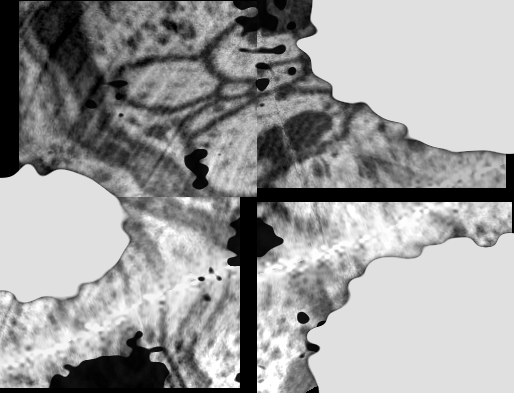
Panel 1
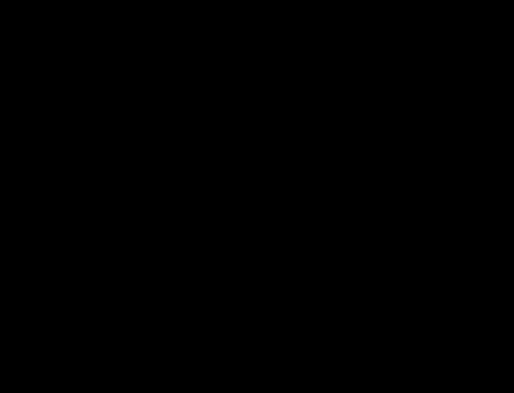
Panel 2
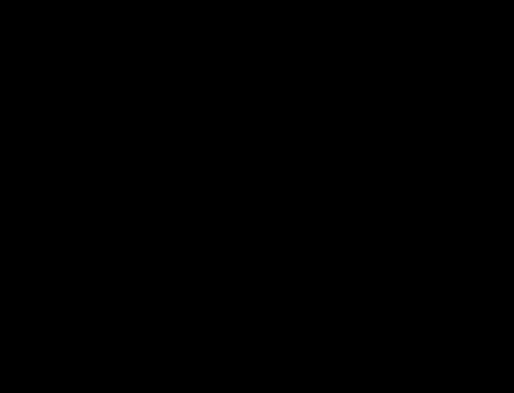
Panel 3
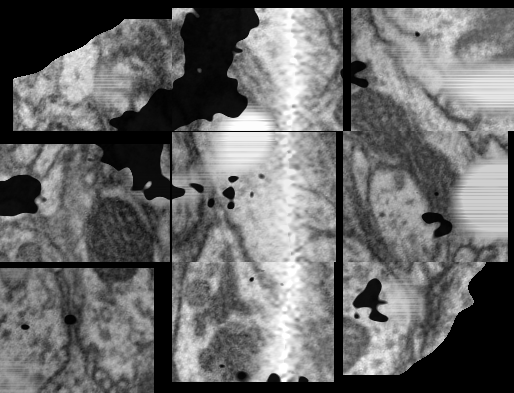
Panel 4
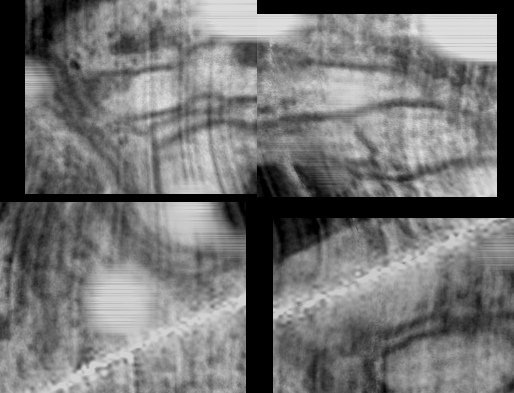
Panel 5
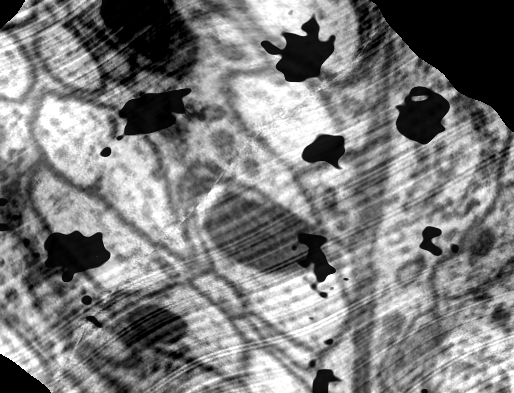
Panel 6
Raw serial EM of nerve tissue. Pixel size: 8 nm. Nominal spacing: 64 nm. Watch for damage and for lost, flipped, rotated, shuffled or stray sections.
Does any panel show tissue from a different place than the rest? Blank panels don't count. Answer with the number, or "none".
4

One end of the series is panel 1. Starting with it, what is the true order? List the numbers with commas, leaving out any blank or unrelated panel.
1, 5, 6

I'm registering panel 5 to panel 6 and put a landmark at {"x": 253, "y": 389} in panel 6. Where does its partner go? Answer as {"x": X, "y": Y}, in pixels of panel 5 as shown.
{"x": 153, "y": 75}

